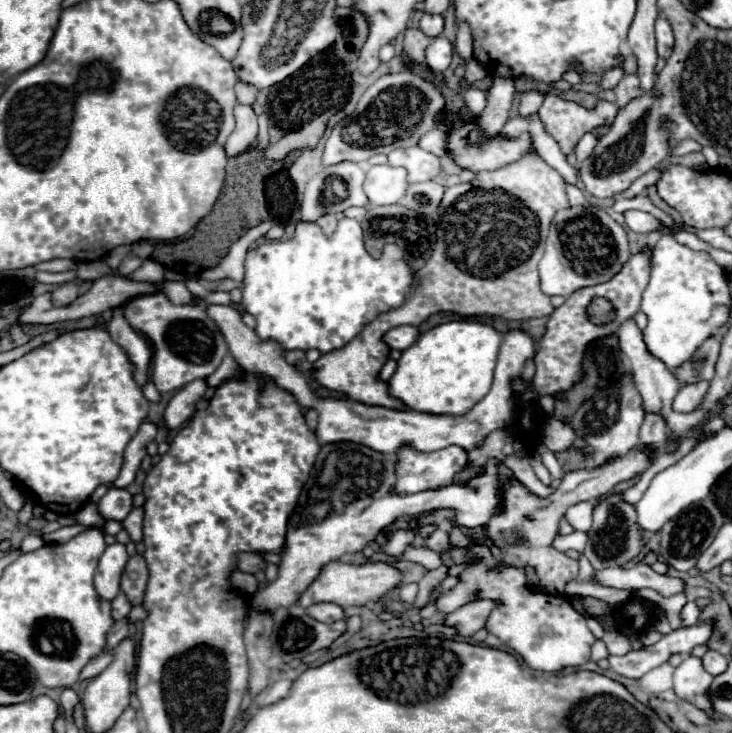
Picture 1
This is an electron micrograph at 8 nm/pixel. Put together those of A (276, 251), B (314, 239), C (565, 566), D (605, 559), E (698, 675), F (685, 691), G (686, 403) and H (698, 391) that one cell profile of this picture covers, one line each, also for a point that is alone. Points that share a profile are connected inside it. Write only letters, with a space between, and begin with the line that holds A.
A B
C
D
E F
G H

